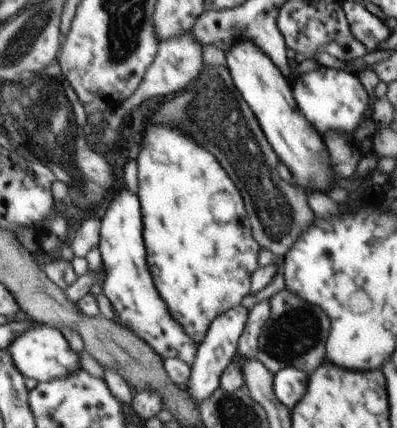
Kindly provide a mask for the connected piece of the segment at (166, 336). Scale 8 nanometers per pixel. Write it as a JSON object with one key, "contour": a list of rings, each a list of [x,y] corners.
{"contour":[[[127,189],[117,192],[102,221],[100,250],[103,266],[107,270],[103,289],[117,316],[115,320],[125,328],[134,330],[163,360],[180,358],[192,365],[198,358],[194,338],[174,319],[170,306],[158,292],[150,272],[144,236],[145,220],[139,197]]]}

